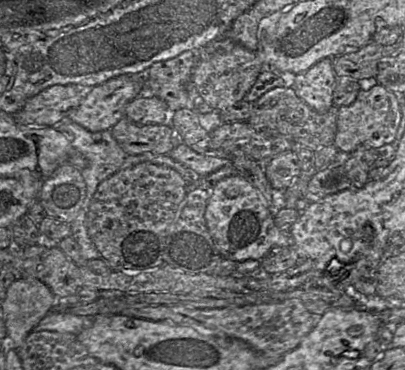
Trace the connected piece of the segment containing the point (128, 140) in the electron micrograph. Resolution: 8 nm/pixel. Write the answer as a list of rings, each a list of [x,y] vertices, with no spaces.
[[[126,117],[121,118],[110,131],[119,146],[130,155],[166,155],[180,142],[170,125],[140,125]]]

